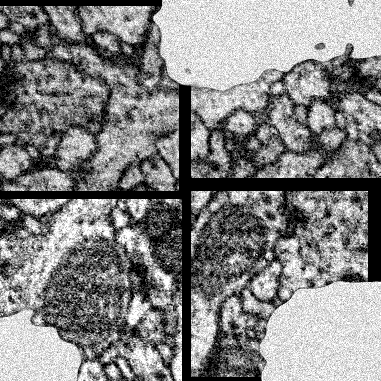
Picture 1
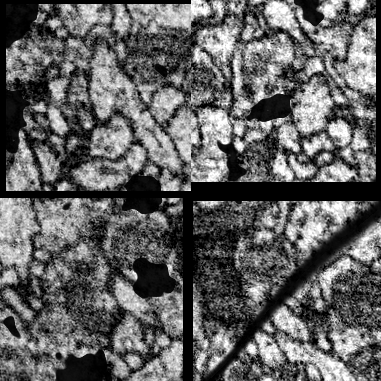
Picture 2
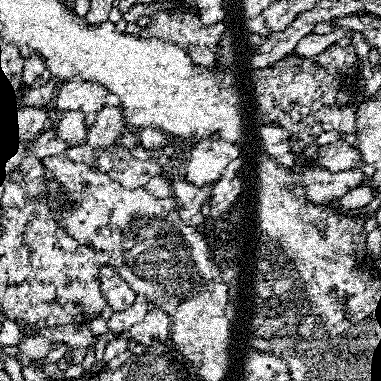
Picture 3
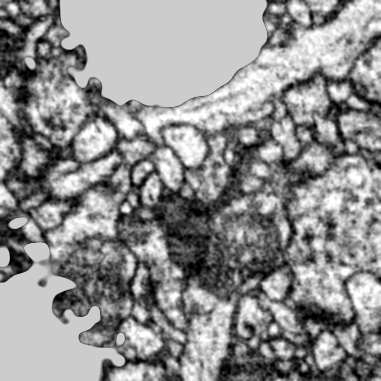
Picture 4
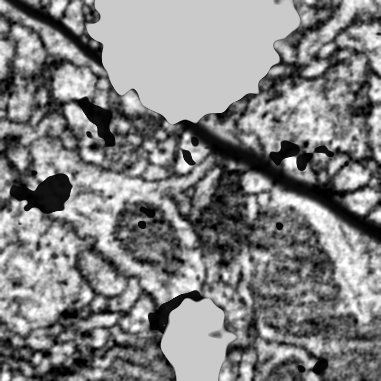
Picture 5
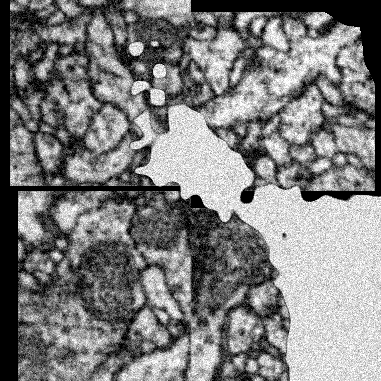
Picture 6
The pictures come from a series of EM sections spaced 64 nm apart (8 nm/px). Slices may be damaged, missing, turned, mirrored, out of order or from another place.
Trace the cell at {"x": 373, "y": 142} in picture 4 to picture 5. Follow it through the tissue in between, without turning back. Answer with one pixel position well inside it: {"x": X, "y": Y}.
{"x": 22, "y": 102}

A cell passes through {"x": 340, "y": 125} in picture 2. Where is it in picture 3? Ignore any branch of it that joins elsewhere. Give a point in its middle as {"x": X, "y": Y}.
{"x": 72, "y": 129}

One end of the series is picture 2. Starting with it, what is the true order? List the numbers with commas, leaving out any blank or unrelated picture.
2, 6, 4, 1, 3, 5

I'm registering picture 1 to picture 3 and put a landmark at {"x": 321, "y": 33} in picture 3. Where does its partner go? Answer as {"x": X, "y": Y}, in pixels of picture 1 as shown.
{"x": 30, "y": 39}

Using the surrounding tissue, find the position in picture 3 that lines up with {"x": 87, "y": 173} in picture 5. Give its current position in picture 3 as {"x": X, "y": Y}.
{"x": 92, "y": 188}

